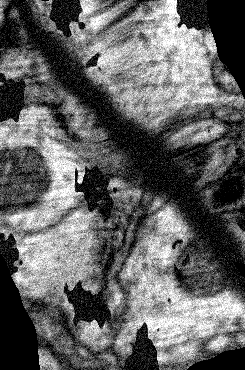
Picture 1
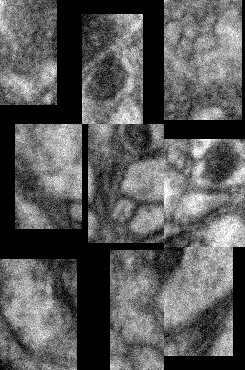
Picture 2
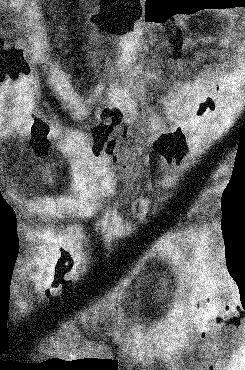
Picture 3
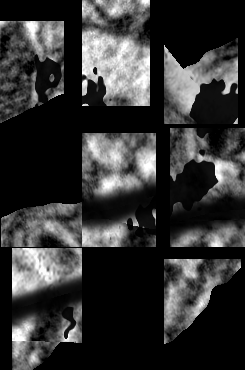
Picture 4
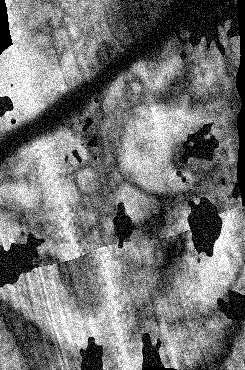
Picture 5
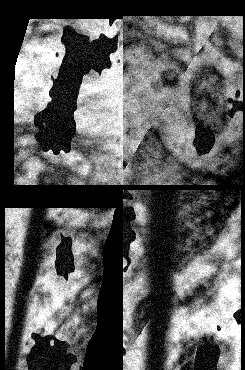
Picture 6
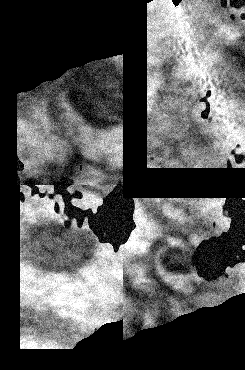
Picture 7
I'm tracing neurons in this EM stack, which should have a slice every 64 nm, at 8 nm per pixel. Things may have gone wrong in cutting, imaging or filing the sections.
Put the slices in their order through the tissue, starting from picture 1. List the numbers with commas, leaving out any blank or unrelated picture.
1, 7, 3, 6, 5, 2, 4

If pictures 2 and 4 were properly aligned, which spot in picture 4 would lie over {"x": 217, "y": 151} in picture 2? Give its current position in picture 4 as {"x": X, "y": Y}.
{"x": 220, "y": 149}

